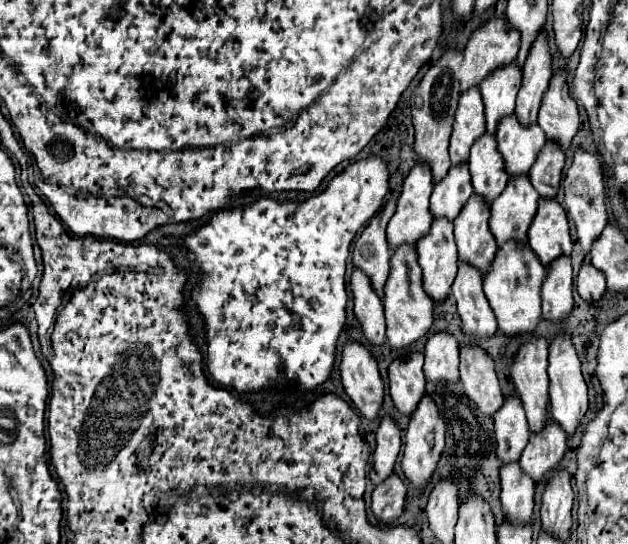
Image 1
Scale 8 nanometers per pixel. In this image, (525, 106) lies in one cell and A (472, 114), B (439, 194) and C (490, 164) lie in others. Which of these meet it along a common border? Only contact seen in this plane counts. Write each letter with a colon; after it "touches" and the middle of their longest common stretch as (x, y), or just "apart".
A: apart
B: apart
C: apart

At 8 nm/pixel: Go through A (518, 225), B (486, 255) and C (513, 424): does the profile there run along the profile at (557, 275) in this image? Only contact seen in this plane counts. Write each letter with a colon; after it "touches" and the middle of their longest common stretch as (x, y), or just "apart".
A: apart
B: apart
C: apart

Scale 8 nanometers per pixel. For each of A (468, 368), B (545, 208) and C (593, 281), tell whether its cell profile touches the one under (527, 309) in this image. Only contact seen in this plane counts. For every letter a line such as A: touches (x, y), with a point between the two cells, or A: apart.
A: apart
B: touches (536, 254)
C: apart

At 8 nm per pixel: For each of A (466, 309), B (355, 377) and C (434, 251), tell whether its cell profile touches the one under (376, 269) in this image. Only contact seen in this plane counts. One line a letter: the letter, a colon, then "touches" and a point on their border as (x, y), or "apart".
A: apart
B: apart
C: apart

